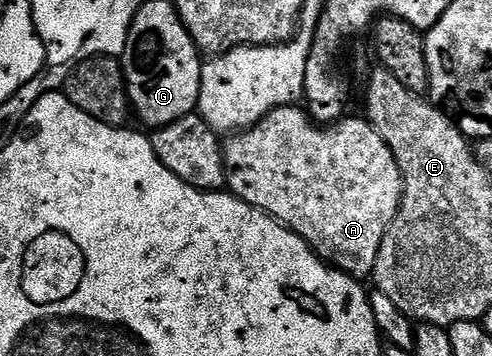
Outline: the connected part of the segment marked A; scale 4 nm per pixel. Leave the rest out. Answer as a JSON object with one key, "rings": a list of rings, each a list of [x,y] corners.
{"rings":[[[292,105],[289,107],[278,107],[273,109],[263,119],[257,121],[246,131],[236,131],[230,136],[231,140],[223,143],[223,164],[227,174],[227,187],[230,194],[236,195],[241,201],[245,201],[249,206],[256,207],[258,211],[264,211],[271,218],[276,219],[278,223],[288,227],[293,233],[297,233],[303,240],[308,243],[312,251],[323,260],[324,263],[336,267],[338,271],[344,271],[346,275],[351,275],[360,281],[367,281],[375,274],[377,265],[377,253],[381,249],[381,241],[393,221],[397,217],[399,203],[403,199],[403,178],[401,169],[385,141],[371,128],[371,124],[366,118],[343,119],[336,127],[318,127],[305,112],[302,106]]]}

